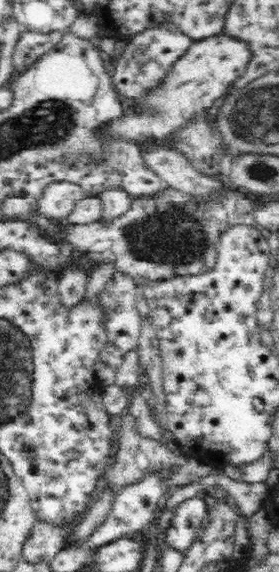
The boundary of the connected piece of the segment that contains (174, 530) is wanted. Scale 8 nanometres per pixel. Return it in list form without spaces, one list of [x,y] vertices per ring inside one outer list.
[[[203,494],[179,503],[166,531],[166,540],[171,547],[178,548],[181,552],[188,550],[200,536],[208,514],[208,504]]]

